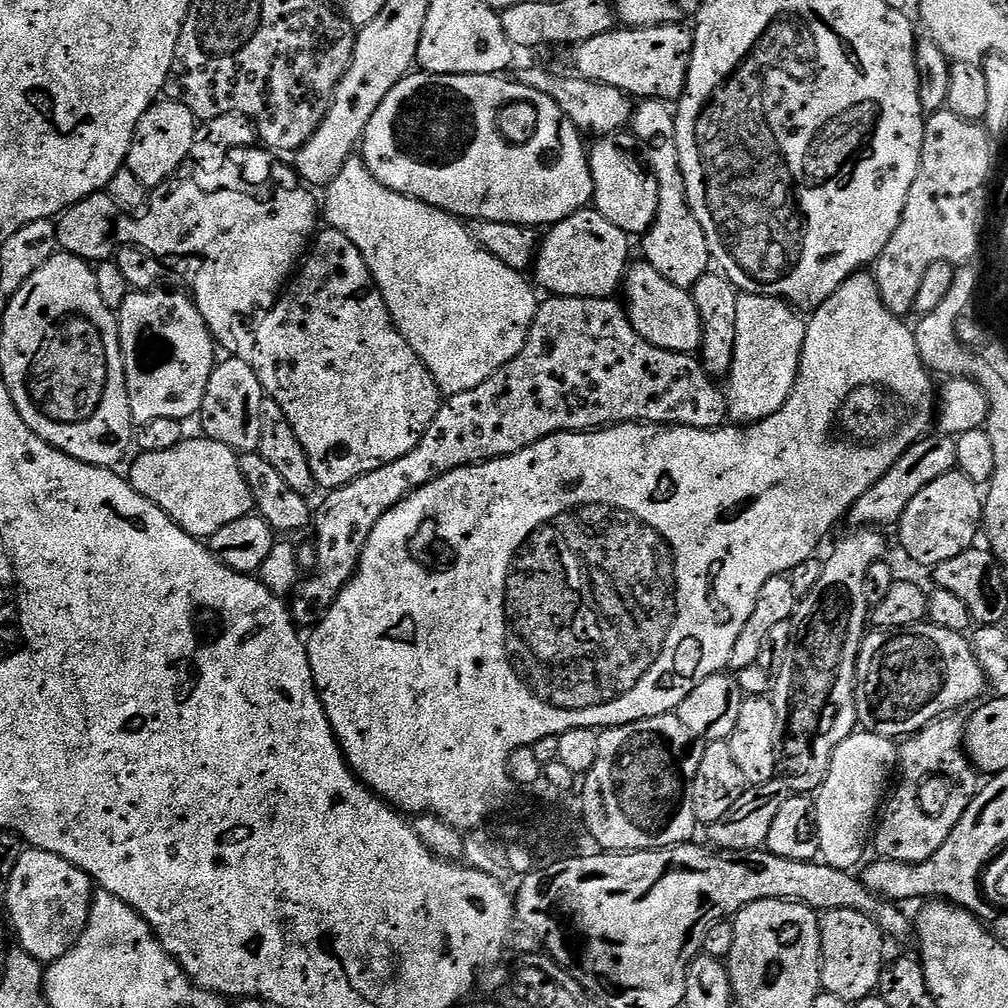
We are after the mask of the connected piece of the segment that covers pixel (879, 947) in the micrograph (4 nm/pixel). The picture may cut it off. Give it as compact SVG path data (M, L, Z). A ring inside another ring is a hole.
M830 910L819 922L821 989L853 1002L873 995L880 987L880 972L886 963L886 937L880 927L858 910Z

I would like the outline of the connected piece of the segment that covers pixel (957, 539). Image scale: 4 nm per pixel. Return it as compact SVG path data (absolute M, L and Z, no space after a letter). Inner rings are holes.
M960 471L947 472L942 474L942 478L934 478L910 506L906 506L906 514L902 514L898 525L900 531L900 544L904 547L904 552L916 564L928 564L935 566L942 562L947 562L949 558L958 558L967 548L973 547L977 543L976 535L979 537L982 532L982 521L984 518L984 502L982 499L981 485L970 482L966 474Z

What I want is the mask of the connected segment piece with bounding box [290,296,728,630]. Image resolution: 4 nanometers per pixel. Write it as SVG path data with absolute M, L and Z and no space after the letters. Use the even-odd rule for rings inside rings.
M552 296L548 301L541 303L536 309L536 317L532 323L530 334L526 338L526 346L517 356L513 358L506 366L502 366L490 378L486 378L486 382L482 382L482 386L474 386L474 390L466 390L457 396L449 396L441 403L438 414L434 418L434 422L430 422L430 426L424 432L424 436L418 442L418 446L414 450L410 450L410 454L402 454L402 458L391 460L386 466L382 466L378 470L374 470L370 474L360 476L354 482L350 482L341 488L333 488L327 493L328 496L321 502L320 508L314 512L314 529L316 528L316 560L320 565L316 568L316 573L312 577L301 579L296 586L296 591L290 597L290 611L292 614L292 623L304 630L311 630L323 620L325 614L330 610L330 606L334 606L334 602L338 598L338 594L347 584L352 581L352 576L356 572L356 567L360 565L360 559L364 553L366 542L370 538L370 534L374 530L374 526L378 526L378 518L382 518L382 514L386 514L394 506L398 506L398 502L402 502L414 490L418 490L422 486L429 484L431 480L437 480L442 474L450 474L459 468L465 468L471 464L484 464L488 460L497 460L503 456L510 454L518 454L518 450L526 450L526 446L534 446L534 442L538 442L542 438L546 438L555 432L595 432L602 428L607 428L613 424L667 424L678 428L723 428L728 420L728 397L725 389L720 388L717 381L710 373L704 369L703 364L695 355L686 352L671 352L670 350L662 350L658 346L654 346L650 342L646 342L646 338L642 338L642 334L638 334L638 330L634 330L634 326L630 322L628 313L623 303L619 304L619 299L599 300L598 298L570 298L569 296Z

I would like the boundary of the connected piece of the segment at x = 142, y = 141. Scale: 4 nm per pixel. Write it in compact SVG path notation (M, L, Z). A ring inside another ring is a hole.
M161 99L142 114L138 126L134 130L134 138L130 142L128 151L128 162L126 167L132 171L134 178L142 182L142 186L149 190L156 190L159 184L164 184L180 167L191 157L194 146L194 134L198 127L196 116L186 106L182 106L177 100Z

